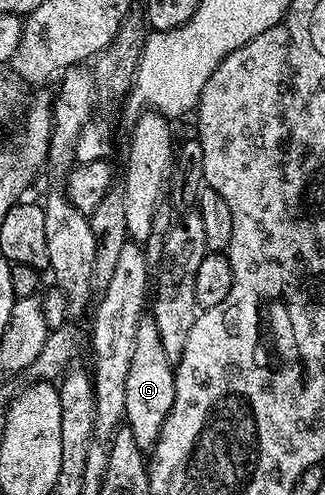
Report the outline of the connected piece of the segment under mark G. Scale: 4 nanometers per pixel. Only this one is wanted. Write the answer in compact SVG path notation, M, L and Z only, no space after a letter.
M151 318L141 319L138 334L134 338L134 359L130 362L130 374L126 374L126 410L124 418L134 442L145 454L151 453L162 434L162 426L174 406L176 373L174 366L166 358L162 348L162 338L158 336L158 326Z

